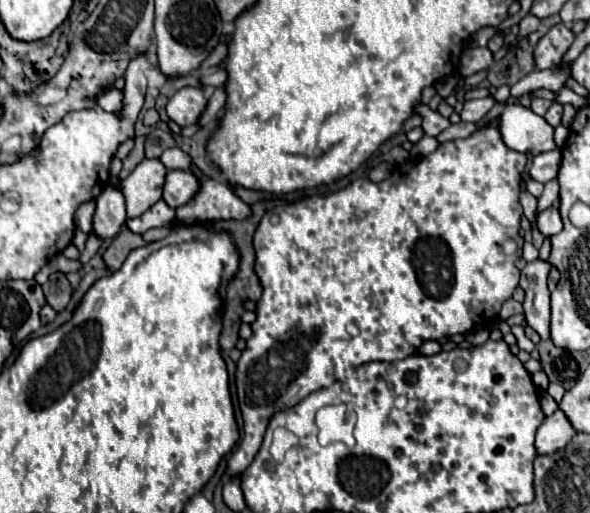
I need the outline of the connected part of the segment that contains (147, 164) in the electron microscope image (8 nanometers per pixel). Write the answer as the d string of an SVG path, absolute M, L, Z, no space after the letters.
M144 159L126 179L110 177L110 185L124 195L128 219L142 215L162 197L164 175L166 167L158 159Z

